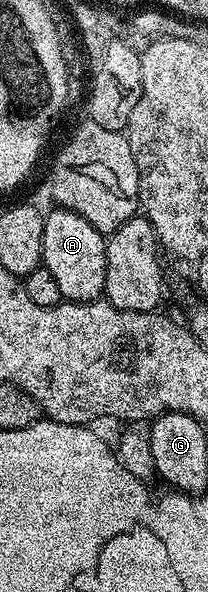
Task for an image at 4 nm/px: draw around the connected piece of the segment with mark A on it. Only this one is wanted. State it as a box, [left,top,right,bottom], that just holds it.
[42,207,107,303]

